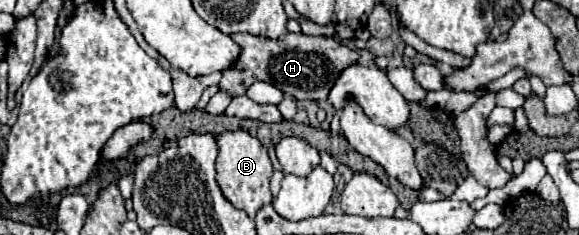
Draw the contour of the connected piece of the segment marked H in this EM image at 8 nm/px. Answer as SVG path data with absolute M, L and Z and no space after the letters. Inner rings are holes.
M234 33L230 37L240 45L240 55L228 69L224 69L220 89L228 91L232 97L244 95L256 81L266 81L276 85L286 95L292 95L294 99L320 101L328 97L328 91L338 79L338 73L358 59L356 51L350 51L330 37L308 37L304 33L288 33L280 41L256 37L250 33Z

